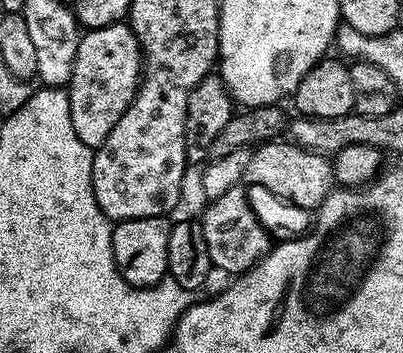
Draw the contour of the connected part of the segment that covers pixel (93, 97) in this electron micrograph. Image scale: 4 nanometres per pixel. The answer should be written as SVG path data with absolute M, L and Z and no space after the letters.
M120 22L104 28L84 31L79 38L77 58L73 62L73 74L69 85L71 117L77 138L93 150L99 147L109 130L117 126L117 118L133 102L143 70L143 50L133 34L130 23Z

